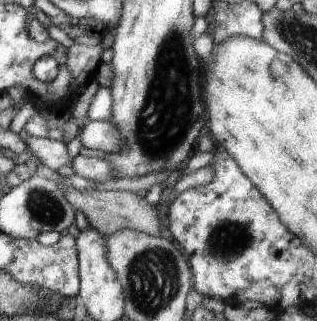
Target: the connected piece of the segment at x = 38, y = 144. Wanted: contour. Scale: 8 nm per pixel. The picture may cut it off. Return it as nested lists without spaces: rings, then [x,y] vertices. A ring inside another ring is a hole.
[[[29,137],[25,143],[27,151],[32,157],[36,157],[48,168],[57,171],[60,166],[72,164],[72,158],[68,156],[66,145],[62,141],[55,141],[46,137]]]

